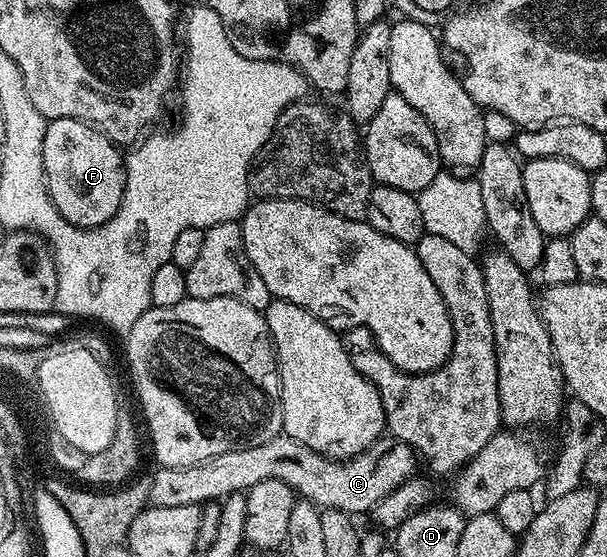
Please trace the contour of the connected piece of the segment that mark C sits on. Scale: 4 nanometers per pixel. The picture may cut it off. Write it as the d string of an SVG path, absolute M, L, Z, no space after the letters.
M283 433L272 437L272 441L264 441L264 445L252 445L251 447L232 449L228 453L216 453L216 457L208 457L196 465L188 465L187 467L159 466L158 472L151 479L148 479L149 502L156 507L205 505L211 501L221 501L228 495L245 493L252 485L260 485L260 481L275 479L287 483L305 502L312 503L319 509L342 510L348 516L358 517L361 511L373 512L374 506L380 501L384 501L384 497L388 497L388 493L392 493L409 479L415 478L417 471L414 470L417 469L418 463L420 464L420 459L414 448L393 437L378 439L372 445L368 445L368 449L364 449L351 459L329 459L312 449L308 449L308 445L300 445L300 441L296 441L296 437L288 437Z

